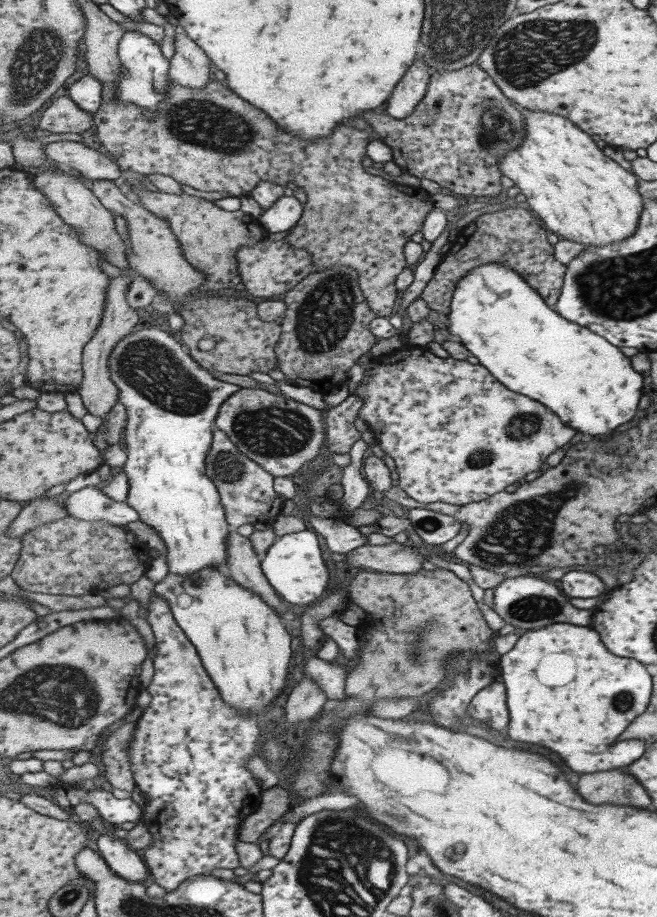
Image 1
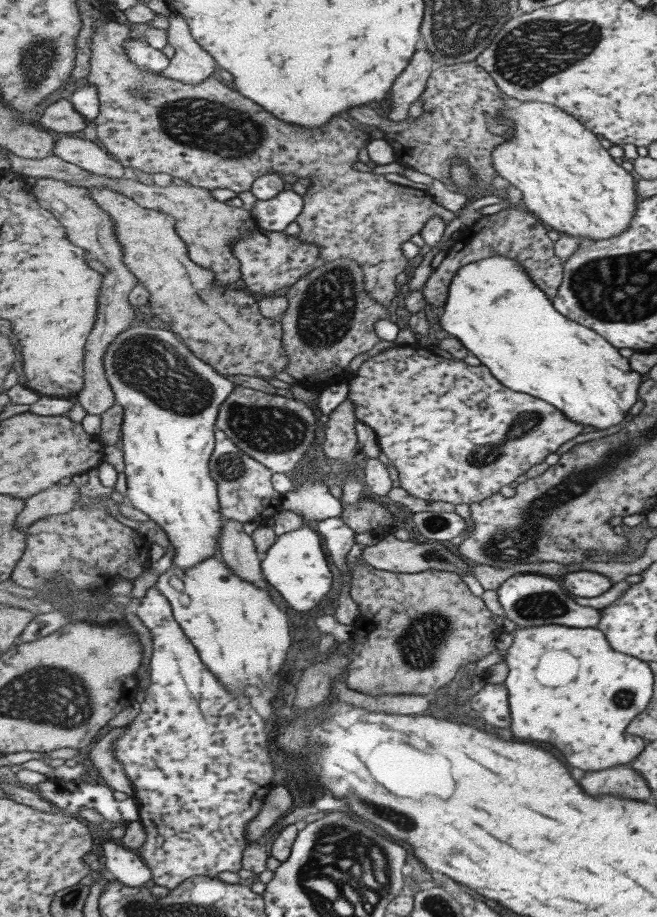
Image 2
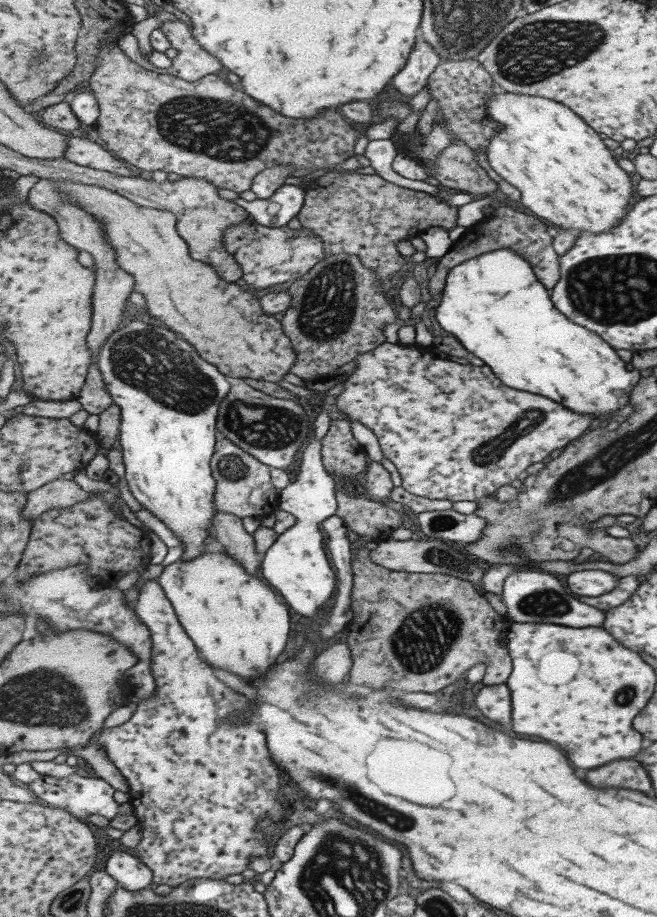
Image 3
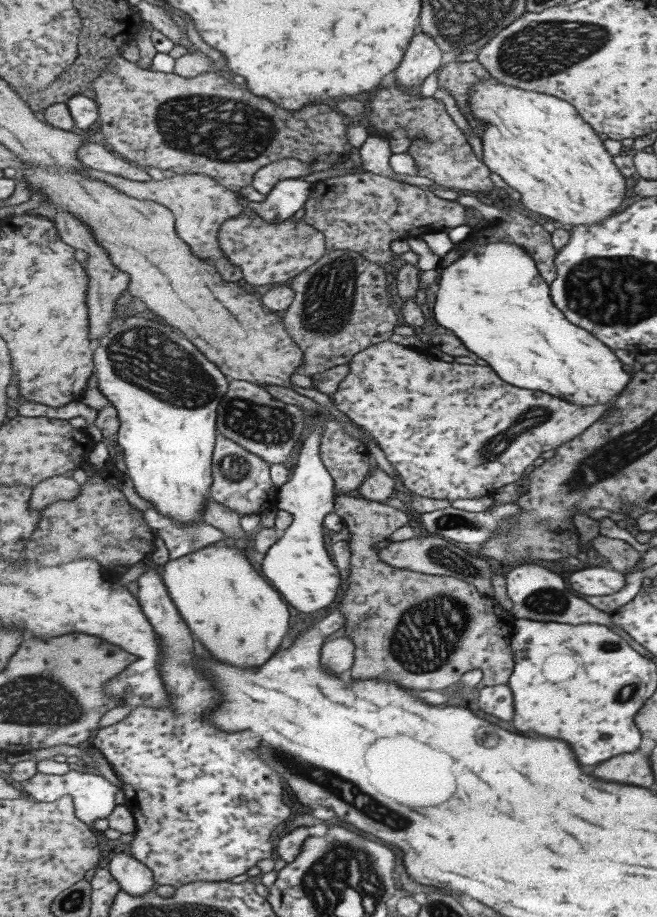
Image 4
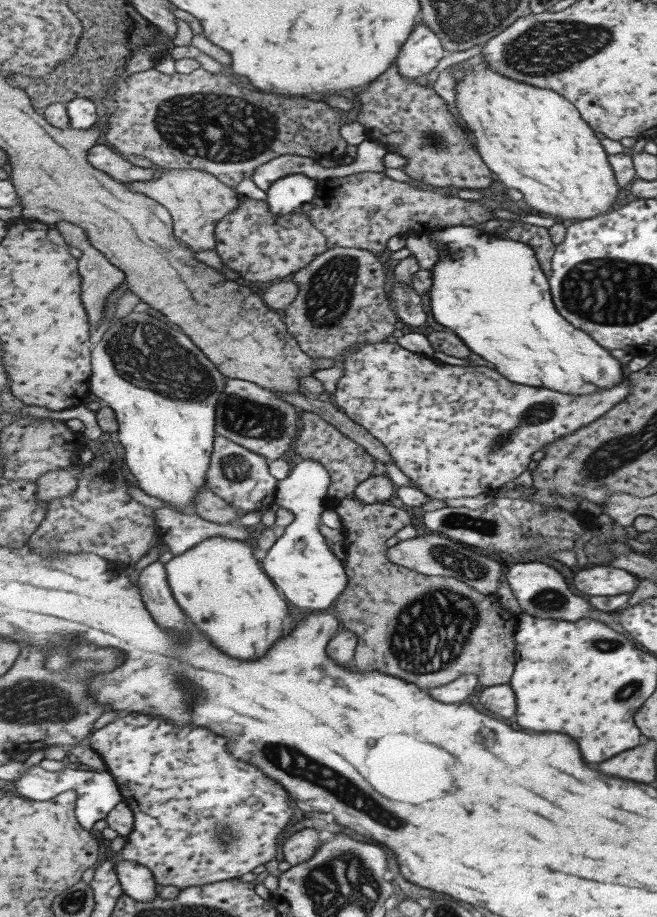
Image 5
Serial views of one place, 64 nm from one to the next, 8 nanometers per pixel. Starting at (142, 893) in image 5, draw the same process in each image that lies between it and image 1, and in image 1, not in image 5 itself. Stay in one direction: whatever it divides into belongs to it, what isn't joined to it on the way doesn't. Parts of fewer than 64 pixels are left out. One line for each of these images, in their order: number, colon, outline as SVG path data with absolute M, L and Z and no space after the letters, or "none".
1: M109 828L109 834L103 832L99 838L99 854L107 860L107 866L111 872L119 878L125 878L135 884L147 884L147 878L151 876L145 858L141 858L129 844L115 838L113 828Z
2: M105 838L103 848L107 856L105 870L113 880L123 882L125 886L131 886L131 888L145 888L145 884L155 878L147 862L141 858L141 854L139 856L133 854L121 842L113 842Z
3: M121 848L111 854L105 872L111 876L111 880L121 884L121 888L127 888L131 892L147 890L155 882L153 870L149 866L145 866L145 862L141 858L131 856L131 854L123 852Z
4: M117 854L111 860L109 870L119 880L123 892L129 892L137 898L151 894L151 890L157 884L153 870L149 870L143 862L139 862L131 854Z

